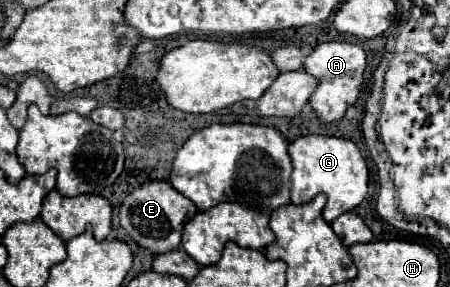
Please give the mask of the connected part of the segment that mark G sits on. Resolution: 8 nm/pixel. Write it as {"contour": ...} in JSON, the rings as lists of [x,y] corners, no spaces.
{"contour":[[[299,136],[289,144],[289,154],[293,160],[293,174],[291,174],[291,202],[303,204],[315,198],[317,194],[327,196],[327,204],[323,208],[323,218],[333,222],[341,214],[357,208],[363,198],[367,196],[369,184],[369,170],[367,162],[361,156],[357,144],[349,138],[337,136]]]}

